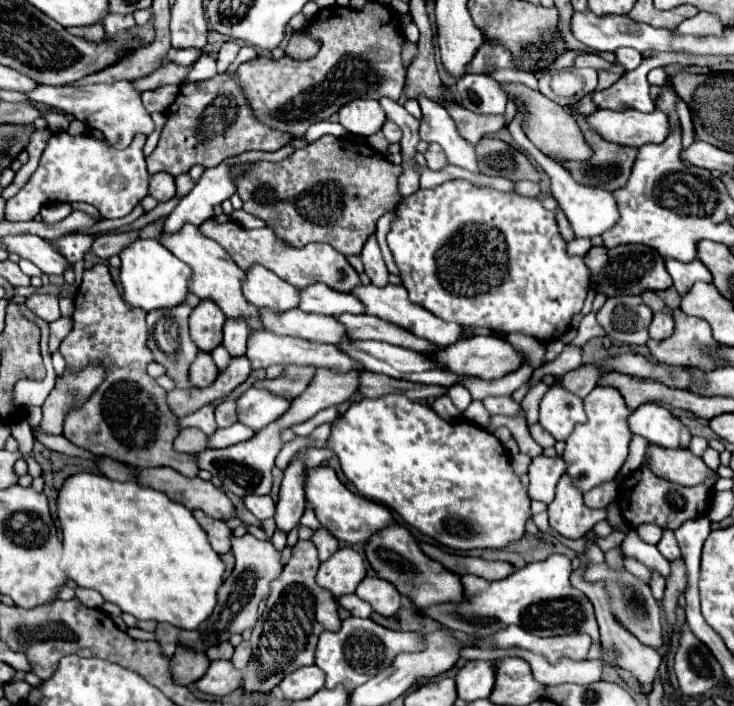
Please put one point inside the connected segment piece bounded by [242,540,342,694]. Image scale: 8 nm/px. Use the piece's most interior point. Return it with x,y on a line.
298,609

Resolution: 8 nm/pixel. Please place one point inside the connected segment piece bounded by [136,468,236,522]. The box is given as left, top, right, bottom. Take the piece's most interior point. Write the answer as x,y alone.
194,493

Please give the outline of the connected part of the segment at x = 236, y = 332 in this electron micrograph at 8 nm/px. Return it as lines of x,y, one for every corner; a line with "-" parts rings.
228,318
224,324
224,338
222,344
230,354
242,356
246,352
246,334
248,324
244,318

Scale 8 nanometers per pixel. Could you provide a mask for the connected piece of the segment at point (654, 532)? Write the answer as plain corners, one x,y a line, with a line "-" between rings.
640,524
636,528
632,528
644,542
648,544
656,544
658,538
662,536
662,528
660,526
652,526
652,524

